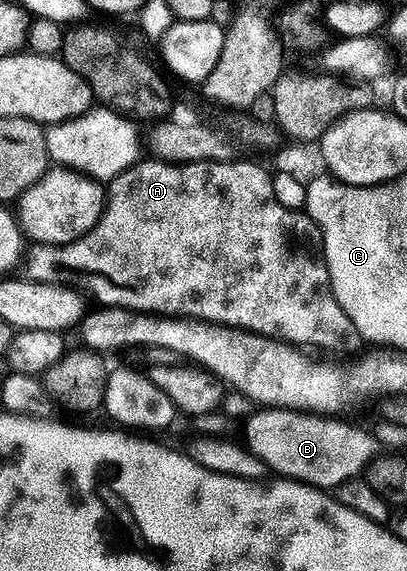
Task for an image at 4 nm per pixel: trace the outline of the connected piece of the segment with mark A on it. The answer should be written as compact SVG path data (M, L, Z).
M154 158L140 159L132 168L127 168L121 174L114 176L106 185L101 218L84 236L68 244L32 243L22 257L21 268L27 271L24 272L26 279L42 284L66 284L76 290L82 290L88 297L96 296L100 305L109 308L132 308L135 312L228 324L231 328L245 328L248 332L271 336L274 340L286 340L288 344L306 346L308 349L347 348L357 340L357 333L353 322L349 322L345 310L341 310L331 289L329 270L323 257L323 234L306 211L286 208L281 206L281 202L277 202L277 198L273 198L271 178L272 173L266 172L261 165L250 164L249 161L238 158L230 162L202 160L188 164L166 164L164 160Z

